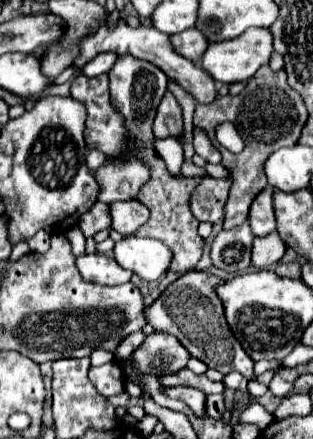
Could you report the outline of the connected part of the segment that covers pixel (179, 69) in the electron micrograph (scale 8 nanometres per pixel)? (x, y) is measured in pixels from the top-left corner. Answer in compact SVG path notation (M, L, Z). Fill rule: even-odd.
M119 20L119 26L117 30L109 32L105 26L93 34L89 40L87 40L87 52L91 52L93 56L95 54L101 54L101 52L115 52L119 56L125 56L125 54L131 54L135 58L145 58L149 62L153 62L155 66L159 66L171 80L175 80L179 86L183 86L183 90L187 90L199 104L209 104L215 100L215 80L201 68L197 66L195 62L191 60L185 60L183 56L179 56L173 46L169 44L169 36L163 34L163 32L157 32L155 28L151 26L141 26L141 28L129 28L123 20Z

